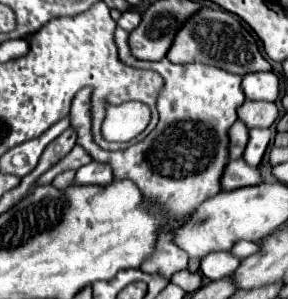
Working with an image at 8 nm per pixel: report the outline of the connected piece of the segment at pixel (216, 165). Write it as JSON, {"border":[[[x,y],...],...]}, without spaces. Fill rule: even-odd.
{"border":[[[116,29],[114,41],[122,63],[138,69],[152,69],[162,75],[164,87],[158,97],[160,121],[156,129],[140,143],[130,145],[124,151],[104,151],[96,145],[90,133],[90,99],[82,89],[72,103],[70,121],[78,133],[78,143],[100,163],[108,163],[114,169],[114,179],[132,179],[144,197],[160,201],[174,217],[188,219],[190,213],[208,197],[214,197],[222,187],[220,179],[228,163],[228,129],[236,121],[236,109],[244,103],[244,91],[240,89],[240,75],[222,71],[218,67],[202,63],[174,65],[168,59],[140,61],[130,53],[128,33]]]}

